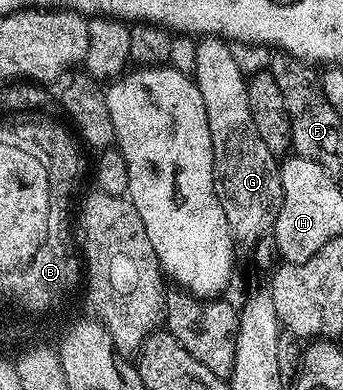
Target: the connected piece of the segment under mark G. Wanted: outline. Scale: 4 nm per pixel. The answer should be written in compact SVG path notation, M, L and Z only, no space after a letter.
M204 38L197 43L194 79L198 90L202 90L202 102L206 102L206 118L210 122L210 142L214 154L212 173L218 202L222 202L222 214L226 214L232 239L237 245L256 245L260 237L269 235L276 227L284 187L278 158L270 146L262 142L262 134L258 134L258 126L254 126L248 80L238 62L234 62L229 41Z

